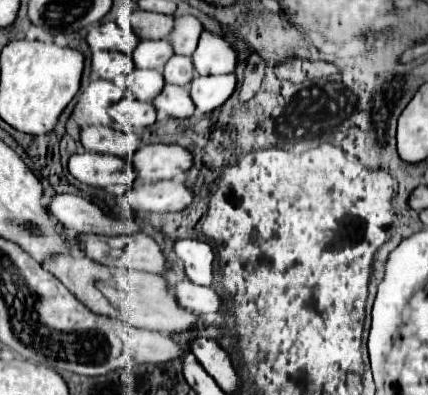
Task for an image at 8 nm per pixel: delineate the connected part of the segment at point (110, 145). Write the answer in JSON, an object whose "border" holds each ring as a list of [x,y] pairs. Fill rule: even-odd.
{"border":[[[90,125],[80,131],[80,141],[86,151],[94,153],[116,153],[118,157],[130,157],[138,147],[138,137],[132,133],[130,137],[122,131],[104,127],[104,125]]]}

